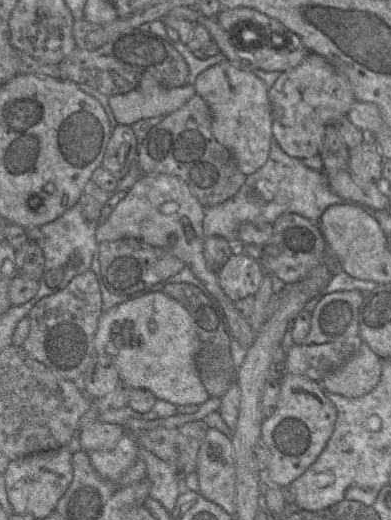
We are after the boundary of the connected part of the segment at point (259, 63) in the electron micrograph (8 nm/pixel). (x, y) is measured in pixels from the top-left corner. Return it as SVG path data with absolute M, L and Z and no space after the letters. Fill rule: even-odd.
M288 32L286 43L280 48L273 48L259 43L250 45L255 53L248 53L248 62L253 68L263 71L284 72L298 66L310 53L303 45L299 36Z

